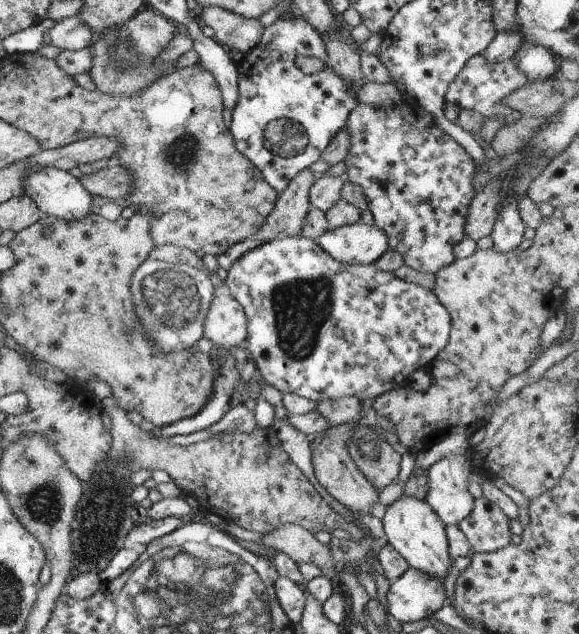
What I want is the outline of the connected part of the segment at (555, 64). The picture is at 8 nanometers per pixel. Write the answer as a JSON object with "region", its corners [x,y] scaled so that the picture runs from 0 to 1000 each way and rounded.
{"region":[[[910,65],[900,71],[900,77],[893,77],[893,84],[884,90],[893,93],[893,109],[914,128],[941,128],[955,118],[965,120],[967,90],[941,74],[931,74]]]}

